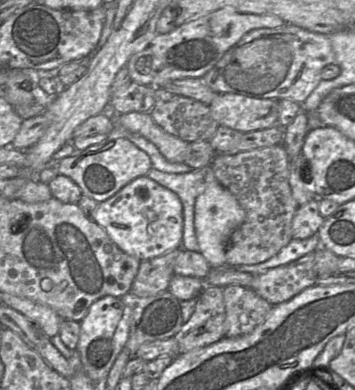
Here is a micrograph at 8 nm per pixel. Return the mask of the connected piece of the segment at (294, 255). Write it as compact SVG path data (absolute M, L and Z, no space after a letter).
M317 233L305 239L292 238L290 242L285 247L283 247L276 255L262 263L230 267L237 268L239 271L258 275L268 269L288 264L299 259L305 254L314 251L318 244L319 236Z

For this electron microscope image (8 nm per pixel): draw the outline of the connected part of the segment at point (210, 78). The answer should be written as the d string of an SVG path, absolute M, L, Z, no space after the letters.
M286 23L278 28L257 28L246 33L202 77L216 93L259 99L289 99L303 103L322 80L323 68L334 63L329 35Z

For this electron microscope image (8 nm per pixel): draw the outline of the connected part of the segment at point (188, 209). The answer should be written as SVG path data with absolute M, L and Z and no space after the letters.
M207 167L178 174L151 168L146 175L179 196L183 206L182 248L194 252L200 251L195 233L195 203L197 197L205 190L206 174Z

